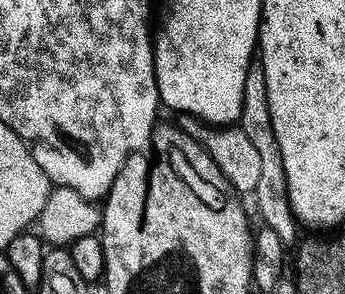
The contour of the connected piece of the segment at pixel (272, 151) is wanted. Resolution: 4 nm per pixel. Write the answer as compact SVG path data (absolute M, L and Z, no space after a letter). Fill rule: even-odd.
M252 62L245 74L245 94L241 98L241 114L237 124L243 129L245 138L253 142L258 156L261 157L261 175L253 193L255 204L259 207L259 216L263 219L262 223L275 230L284 245L289 246L297 234L297 221L291 212L291 203L287 197L287 179L285 162L281 162L281 146L277 146L277 134L273 134L273 118L269 114L269 90L265 86L265 70L258 62Z

